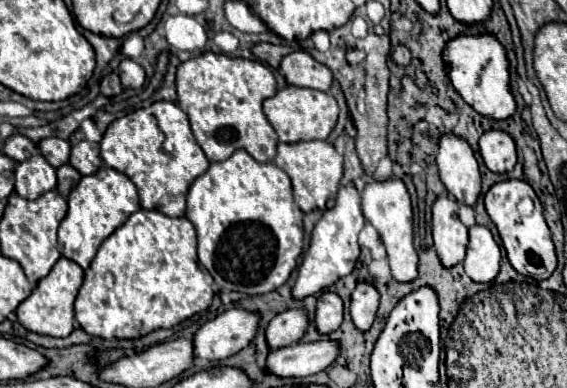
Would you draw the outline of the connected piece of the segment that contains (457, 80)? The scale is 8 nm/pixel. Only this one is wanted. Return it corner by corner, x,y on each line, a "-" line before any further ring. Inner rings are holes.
461,33
449,39
443,47
443,61
447,75
455,91
469,103
477,113
491,119
507,119
515,113
515,99
511,93
509,79
509,57
503,43
487,33

